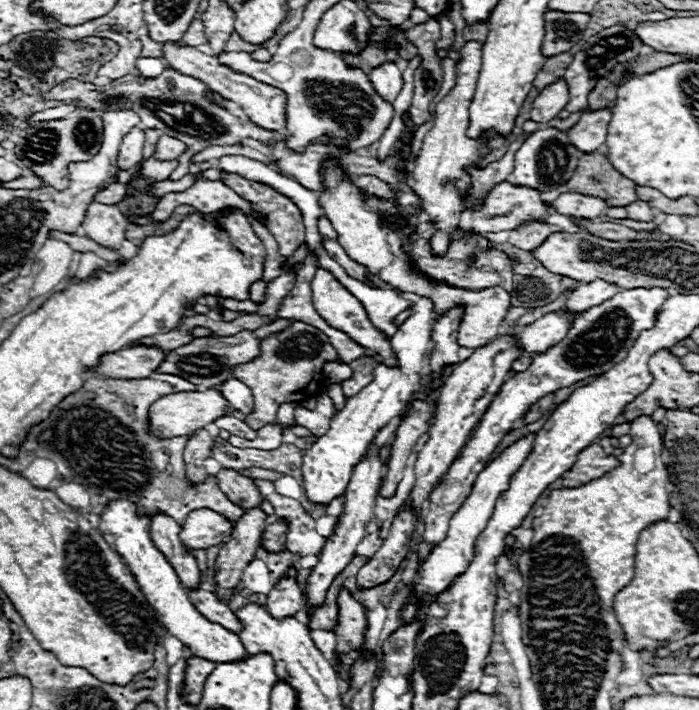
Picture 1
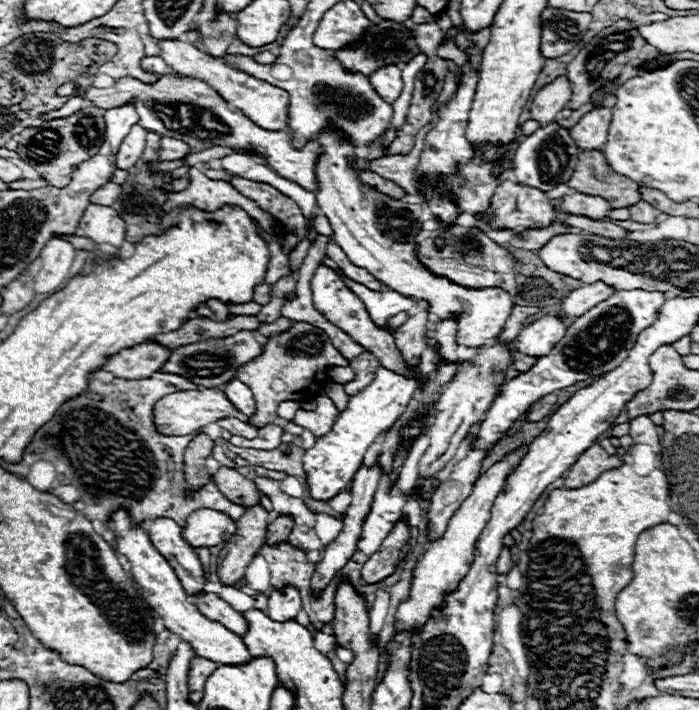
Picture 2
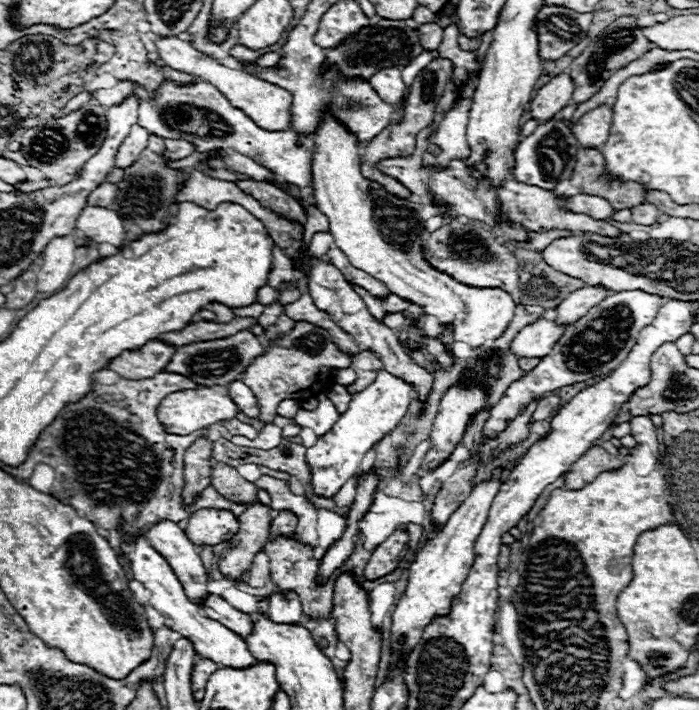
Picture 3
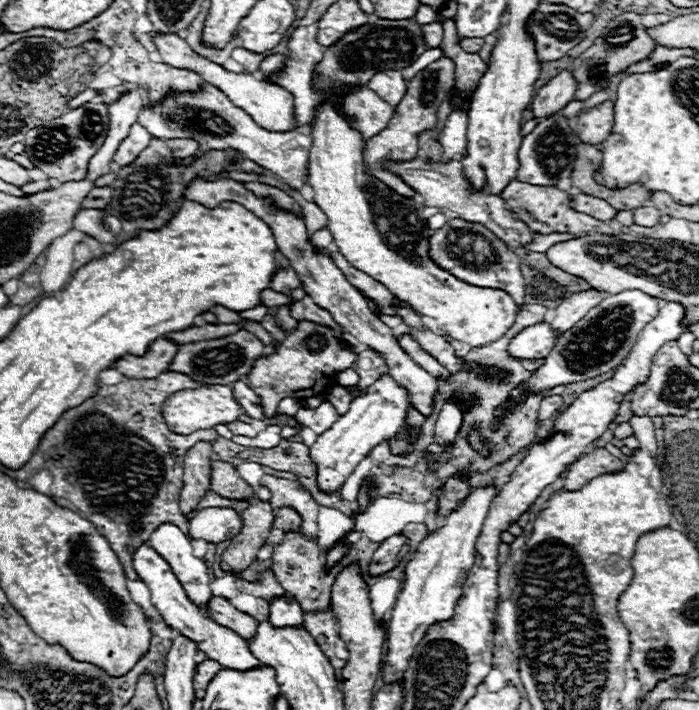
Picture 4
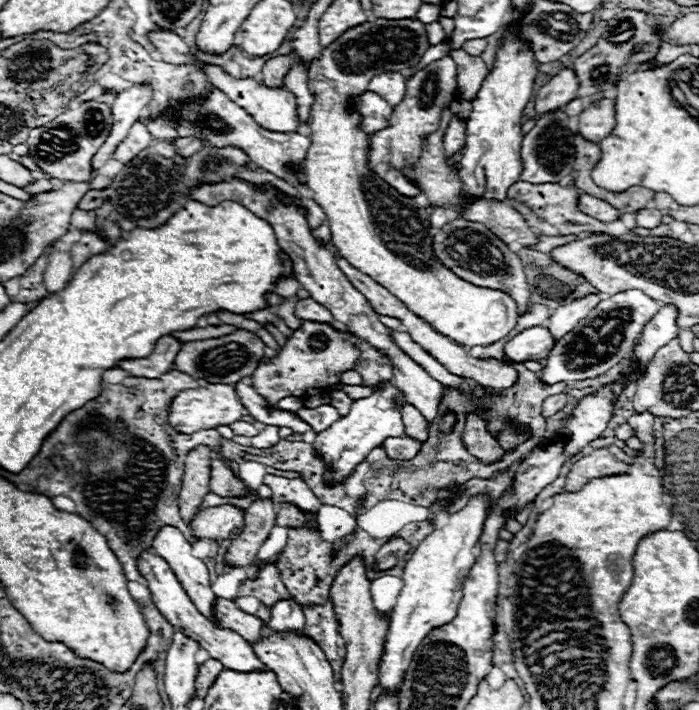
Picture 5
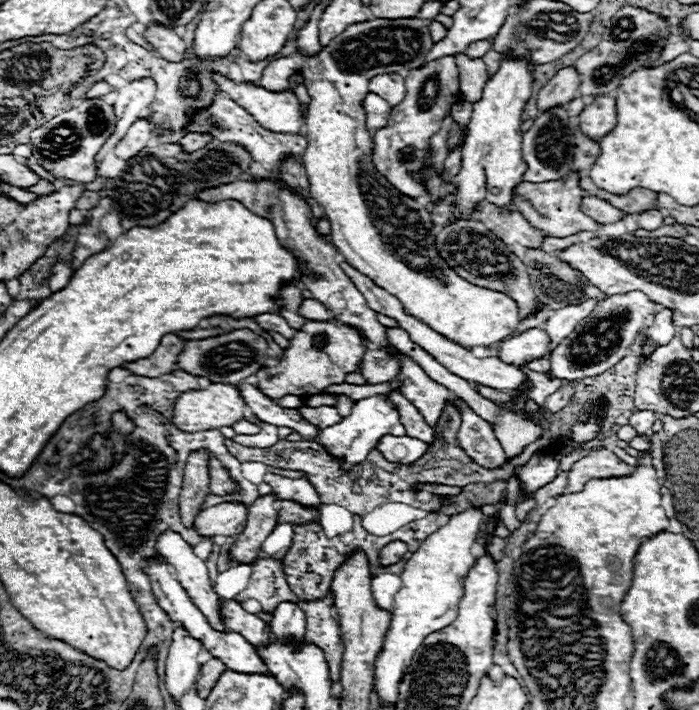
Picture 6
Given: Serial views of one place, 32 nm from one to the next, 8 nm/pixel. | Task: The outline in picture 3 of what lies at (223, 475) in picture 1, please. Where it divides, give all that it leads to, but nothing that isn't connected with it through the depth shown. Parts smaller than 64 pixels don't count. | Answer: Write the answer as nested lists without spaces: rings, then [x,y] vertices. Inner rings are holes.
[[[218,462],[212,470],[212,486],[218,494],[222,494],[224,498],[230,498],[234,502],[254,502],[256,500],[256,486],[248,480],[244,480],[236,468],[226,466],[222,462]]]

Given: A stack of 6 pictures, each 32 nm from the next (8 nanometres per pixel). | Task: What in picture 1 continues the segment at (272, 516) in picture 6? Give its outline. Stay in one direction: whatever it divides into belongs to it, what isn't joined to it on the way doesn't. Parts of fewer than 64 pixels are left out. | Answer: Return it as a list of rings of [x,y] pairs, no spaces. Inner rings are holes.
[[[250,508],[246,510],[246,514],[234,524],[234,532],[232,536],[228,538],[228,542],[222,546],[222,550],[218,552],[218,558],[216,558],[216,584],[220,586],[218,592],[218,598],[222,598],[224,590],[228,588],[236,588],[240,584],[240,578],[244,574],[244,568],[252,562],[254,558],[254,552],[260,548],[262,544],[262,534],[264,534],[264,528],[266,528],[266,512],[262,508]]]

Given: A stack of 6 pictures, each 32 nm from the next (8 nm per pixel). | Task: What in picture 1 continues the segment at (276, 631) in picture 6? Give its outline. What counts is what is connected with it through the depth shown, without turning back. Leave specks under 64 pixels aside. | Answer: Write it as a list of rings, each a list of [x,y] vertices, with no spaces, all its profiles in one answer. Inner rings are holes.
[[[294,578],[282,580],[280,584],[276,584],[270,592],[268,592],[268,602],[266,608],[274,618],[290,618],[294,616],[298,610],[302,610],[304,600],[302,600],[302,592],[300,586],[296,584]]]

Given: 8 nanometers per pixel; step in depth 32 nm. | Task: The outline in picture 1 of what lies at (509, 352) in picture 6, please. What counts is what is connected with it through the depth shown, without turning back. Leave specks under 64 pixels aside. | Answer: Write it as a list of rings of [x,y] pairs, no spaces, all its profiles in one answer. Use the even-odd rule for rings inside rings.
[[[558,310],[558,312],[550,312],[542,318],[538,318],[536,322],[524,326],[518,334],[518,346],[522,352],[528,354],[536,354],[536,352],[546,352],[548,348],[552,348],[554,344],[558,344],[566,332],[568,332],[568,324],[570,324],[570,314]]]

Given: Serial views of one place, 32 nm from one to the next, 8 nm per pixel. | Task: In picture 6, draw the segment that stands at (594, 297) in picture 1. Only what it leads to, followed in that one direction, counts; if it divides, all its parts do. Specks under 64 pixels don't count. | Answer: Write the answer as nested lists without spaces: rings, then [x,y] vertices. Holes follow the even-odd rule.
[[[586,300],[582,304],[572,304],[572,306],[566,306],[566,308],[560,308],[560,310],[554,310],[554,314],[548,318],[544,330],[550,338],[550,344],[548,344],[548,354],[550,356],[556,346],[568,336],[574,332],[574,328],[578,326],[580,320],[584,320],[596,306],[596,300]]]

